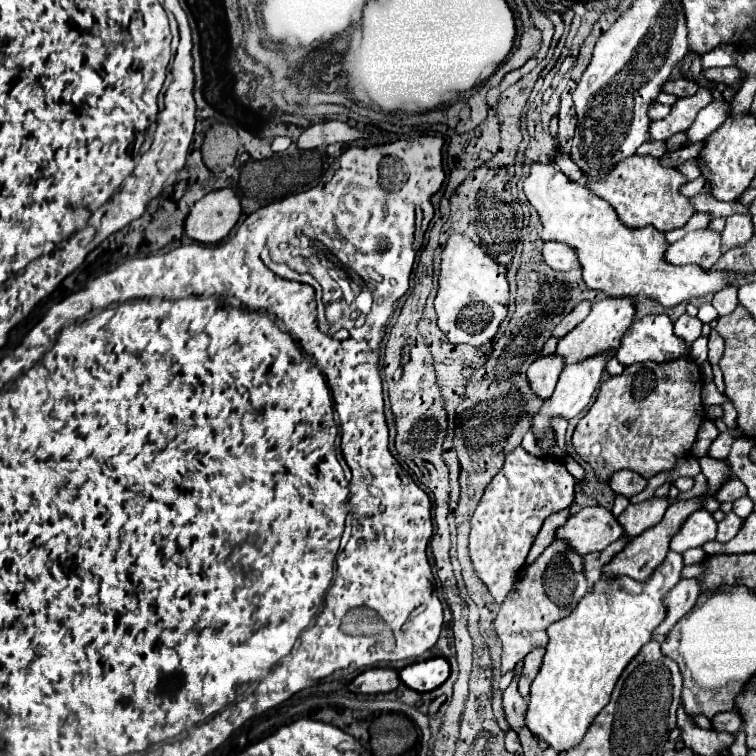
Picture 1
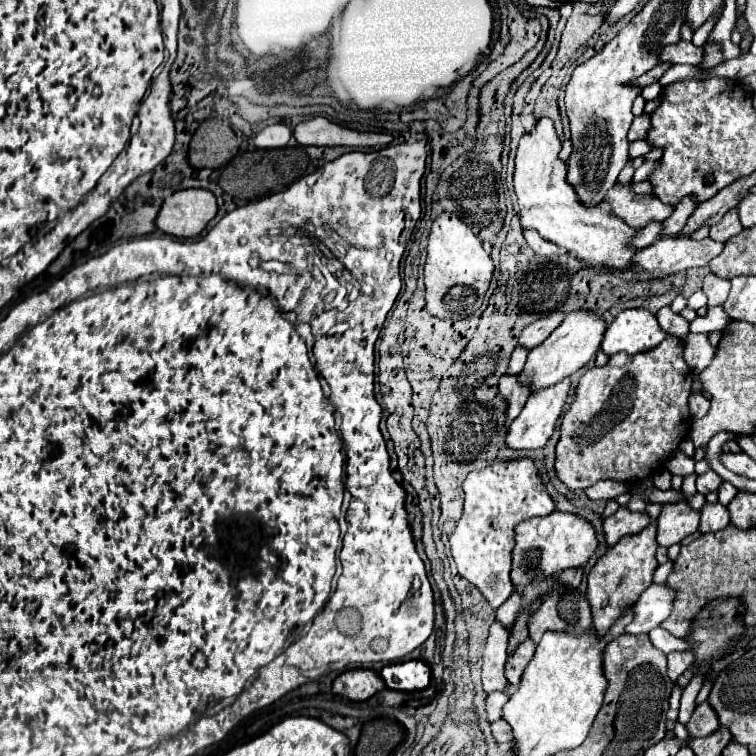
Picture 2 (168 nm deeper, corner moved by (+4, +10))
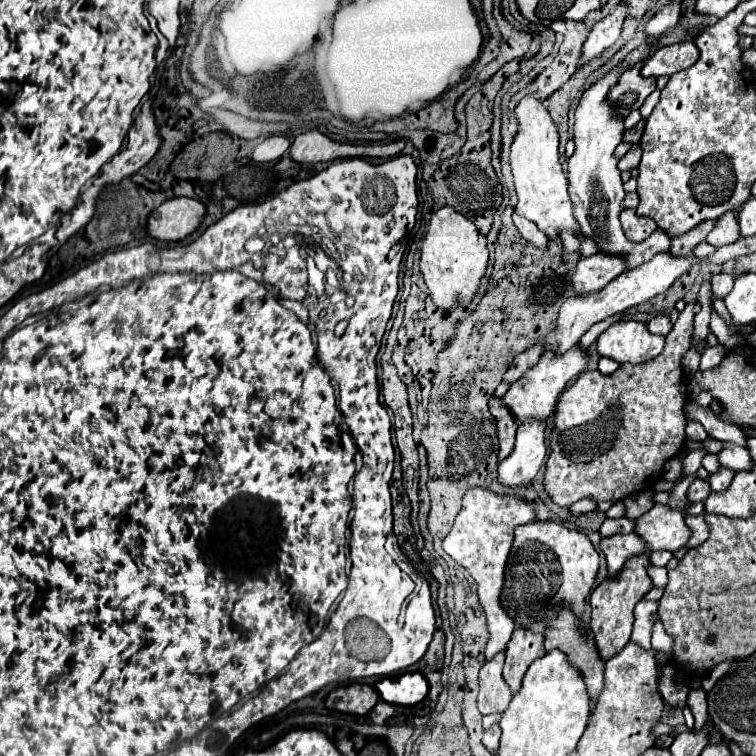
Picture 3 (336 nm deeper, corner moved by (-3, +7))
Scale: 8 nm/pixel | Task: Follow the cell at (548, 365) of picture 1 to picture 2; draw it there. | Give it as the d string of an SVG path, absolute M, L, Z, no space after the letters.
M502 376L498 380L498 394L508 402L508 410L506 410L506 426L508 426L524 408L528 390L524 390L520 382L516 382L516 376Z

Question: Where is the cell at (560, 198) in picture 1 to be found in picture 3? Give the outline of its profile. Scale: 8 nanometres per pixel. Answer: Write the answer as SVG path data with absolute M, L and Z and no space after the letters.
M525 97L515 107L515 117L519 121L519 131L511 145L511 167L515 191L519 197L515 211L521 217L533 221L549 237L559 237L561 231L571 231L573 235L579 235L579 223L573 217L571 201L567 195L569 181L561 167L559 135L553 119L549 117L549 111L545 109L545 105L541 105L539 99Z

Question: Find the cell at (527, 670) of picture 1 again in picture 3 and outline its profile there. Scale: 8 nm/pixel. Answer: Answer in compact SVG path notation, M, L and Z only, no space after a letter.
M517 625L515 633L511 635L511 641L507 645L507 659L505 659L505 667L503 667L503 677L513 693L519 691L523 675L529 669L529 665L543 655L545 655L543 635L531 633L529 629Z

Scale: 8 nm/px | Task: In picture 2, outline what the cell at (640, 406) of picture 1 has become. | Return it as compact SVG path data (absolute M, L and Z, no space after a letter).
M672 334L660 342L654 350L640 354L618 352L610 356L608 364L602 368L592 368L580 376L574 400L566 410L560 426L560 440L556 446L556 476L568 490L586 490L598 480L616 482L638 482L656 474L668 460L668 456L678 450L680 442L690 432L690 410L688 396L692 392L694 374L688 368L682 352L684 342Z

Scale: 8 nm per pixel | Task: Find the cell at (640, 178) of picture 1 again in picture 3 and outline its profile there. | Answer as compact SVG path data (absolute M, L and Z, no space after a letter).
M623 209L621 211L621 225L623 225L625 237L629 241L635 241L635 243L645 241L657 229L655 221L651 221L649 217L639 217L635 213L635 209Z

